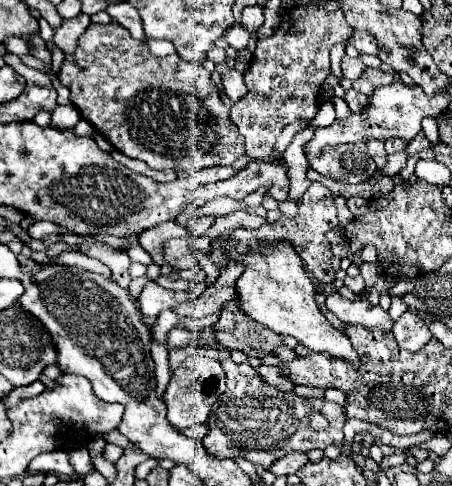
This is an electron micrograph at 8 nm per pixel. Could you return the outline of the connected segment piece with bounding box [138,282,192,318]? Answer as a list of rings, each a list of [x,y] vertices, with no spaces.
[[[148,282],[142,288],[140,294],[140,312],[148,318],[158,318],[158,314],[162,310],[170,310],[176,304],[182,304],[184,300],[190,300],[192,292],[174,292],[174,290],[166,290],[162,286],[158,286],[156,282]]]

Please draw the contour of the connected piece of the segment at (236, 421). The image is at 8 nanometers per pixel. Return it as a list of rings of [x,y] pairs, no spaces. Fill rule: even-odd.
[[[230,358],[222,360],[222,368],[226,372],[226,392],[216,400],[210,418],[208,418],[208,436],[204,438],[204,446],[212,456],[218,458],[246,458],[252,464],[262,464],[270,468],[278,458],[290,452],[308,452],[312,448],[326,448],[330,444],[344,444],[344,408],[328,402],[326,398],[302,398],[294,392],[280,392],[266,384],[256,368],[242,362],[236,364]],[[312,412],[324,414],[328,420],[326,430],[312,430],[308,416]]]

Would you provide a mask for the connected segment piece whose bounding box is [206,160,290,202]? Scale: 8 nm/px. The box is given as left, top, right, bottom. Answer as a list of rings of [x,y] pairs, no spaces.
[[[258,160],[258,162],[250,162],[244,170],[240,170],[236,176],[218,182],[218,184],[210,184],[206,186],[206,202],[218,196],[228,196],[228,198],[236,198],[242,200],[244,196],[248,196],[250,192],[254,192],[260,186],[288,186],[288,176],[286,176],[286,166],[284,162],[280,164],[270,164],[266,160]]]

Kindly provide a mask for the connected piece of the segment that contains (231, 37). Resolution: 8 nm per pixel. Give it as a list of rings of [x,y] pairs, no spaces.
[[[236,24],[236,26],[232,26],[232,28],[226,32],[224,38],[226,38],[226,42],[228,42],[232,48],[242,50],[242,48],[246,48],[250,34],[248,34],[248,30],[246,30],[242,24]]]

